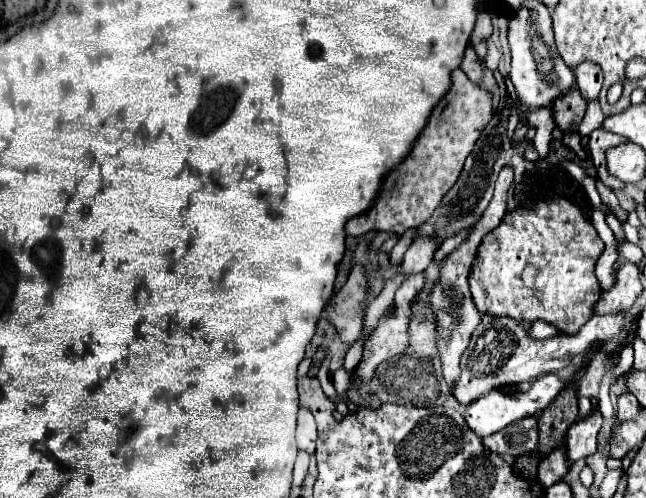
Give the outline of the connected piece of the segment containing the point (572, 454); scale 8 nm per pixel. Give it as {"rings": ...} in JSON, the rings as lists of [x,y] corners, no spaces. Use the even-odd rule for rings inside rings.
{"rings":[[[600,410],[592,412],[586,418],[578,418],[566,432],[566,448],[568,448],[568,460],[576,462],[578,458],[590,456],[596,452],[596,436],[602,426],[602,414]]]}

